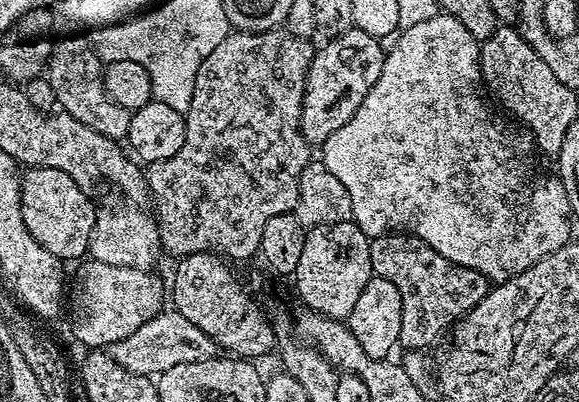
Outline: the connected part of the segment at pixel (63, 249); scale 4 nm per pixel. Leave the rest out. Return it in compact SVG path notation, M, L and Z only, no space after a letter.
M30 166L20 175L21 179L21 211L23 224L27 224L27 232L31 232L34 240L56 258L68 260L86 257L91 228L97 219L98 207L88 198L86 187L75 184L67 172L59 172L59 168L43 168Z

